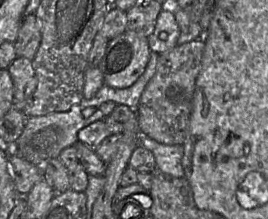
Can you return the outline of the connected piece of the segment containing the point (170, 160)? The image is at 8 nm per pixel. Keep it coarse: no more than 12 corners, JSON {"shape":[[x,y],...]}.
{"shape":[[141,134],[139,145],[152,152],[157,170],[185,177],[183,145],[162,144]]}

